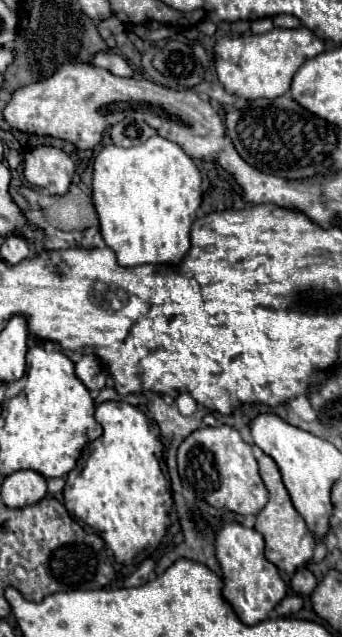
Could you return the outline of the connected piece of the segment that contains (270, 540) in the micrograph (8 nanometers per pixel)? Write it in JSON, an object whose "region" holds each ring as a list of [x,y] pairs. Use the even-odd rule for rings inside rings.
{"region":[[[267,455],[259,457],[259,473],[261,473],[261,479],[263,479],[267,491],[269,491],[269,501],[261,509],[261,513],[257,515],[255,529],[265,539],[265,557],[271,563],[275,563],[281,573],[293,575],[299,567],[303,567],[303,565],[307,565],[311,561],[313,549],[315,549],[315,537],[307,529],[303,517],[295,511],[295,507],[291,503],[291,497],[289,497],[283,481],[281,481],[279,469],[277,469],[277,465],[275,465],[275,461],[271,457],[267,457]]]}

